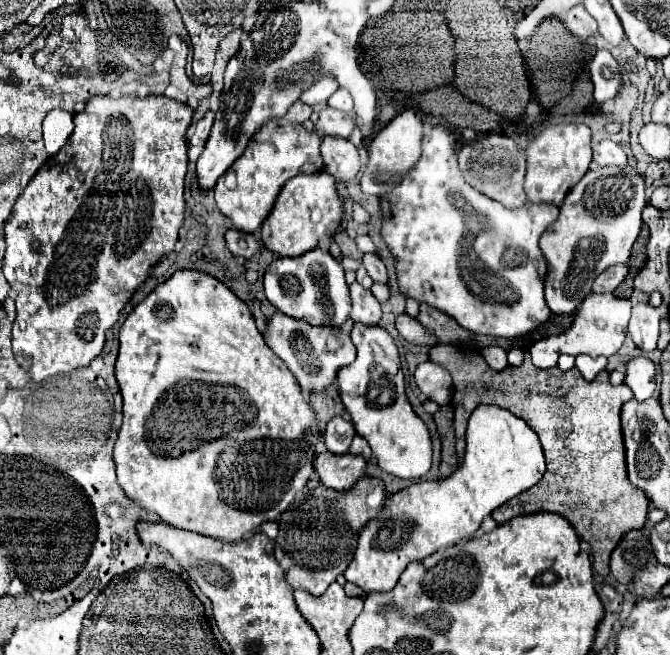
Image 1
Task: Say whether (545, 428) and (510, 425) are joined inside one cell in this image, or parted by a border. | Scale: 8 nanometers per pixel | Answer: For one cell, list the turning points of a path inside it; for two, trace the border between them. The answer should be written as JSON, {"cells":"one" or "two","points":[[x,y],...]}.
{"cells":"two","points":[[474,411],[482,404],[498,405],[513,413],[515,417],[525,421],[537,434],[537,437],[539,437],[546,459],[546,468]]}

